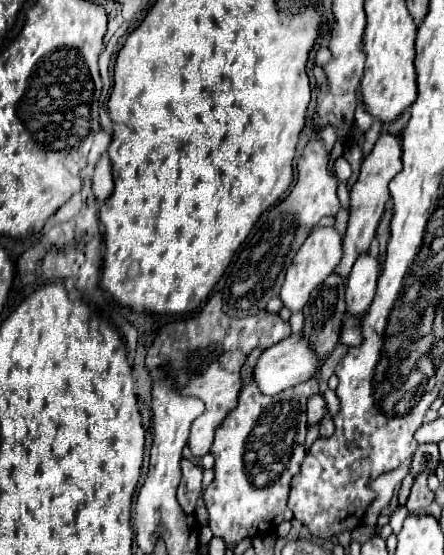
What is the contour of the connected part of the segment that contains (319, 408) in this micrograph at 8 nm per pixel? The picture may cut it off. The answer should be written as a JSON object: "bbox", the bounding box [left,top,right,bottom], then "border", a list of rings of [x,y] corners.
{"bbox":[307,395,327,427],"border":[[[313,395],[307,403],[307,425],[313,427],[313,425],[319,425],[319,421],[325,417],[327,409],[325,409],[325,401],[323,401],[323,395]]]}

